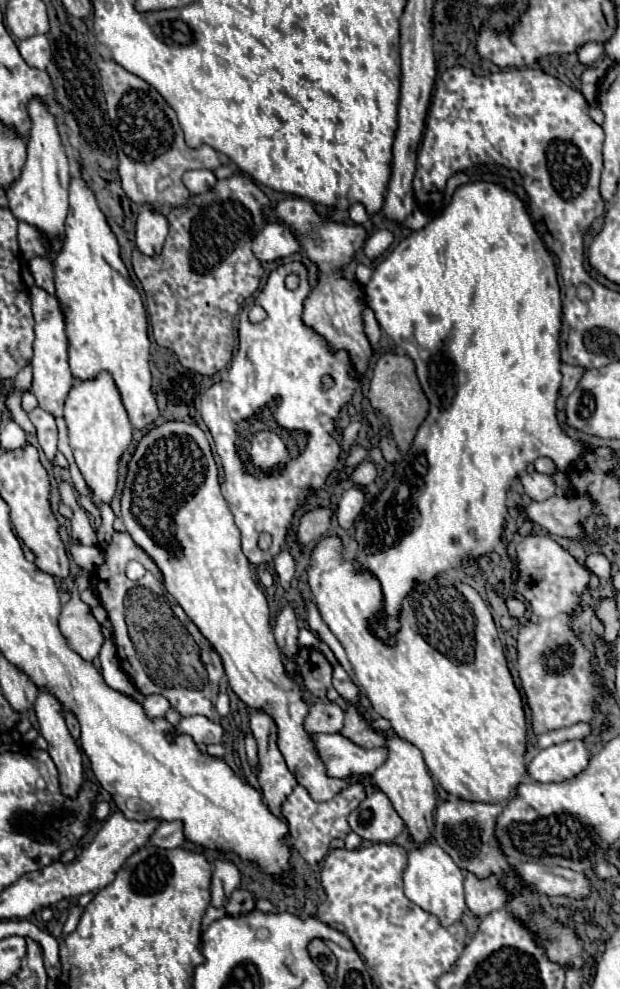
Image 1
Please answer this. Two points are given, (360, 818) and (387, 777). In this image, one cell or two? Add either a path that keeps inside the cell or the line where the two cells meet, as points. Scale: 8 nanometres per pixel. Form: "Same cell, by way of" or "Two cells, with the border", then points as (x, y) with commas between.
Two cells, with the border (376, 788), (379, 788), (389, 796), (393, 807), (405, 822), (406, 831)

